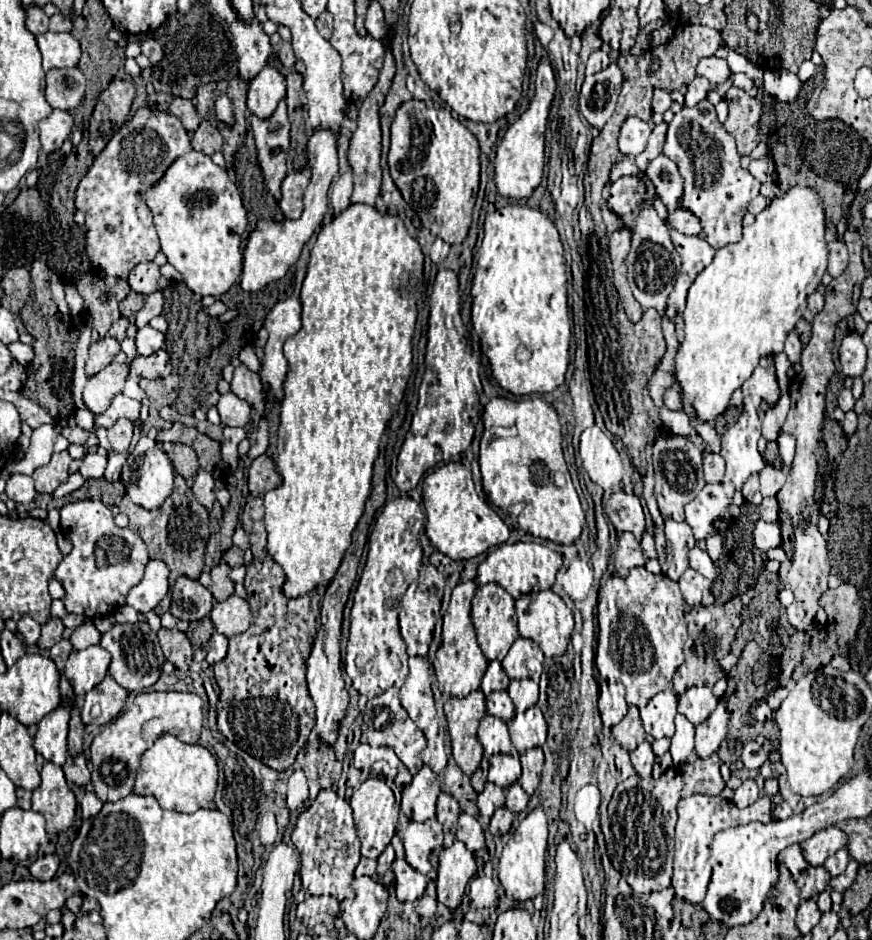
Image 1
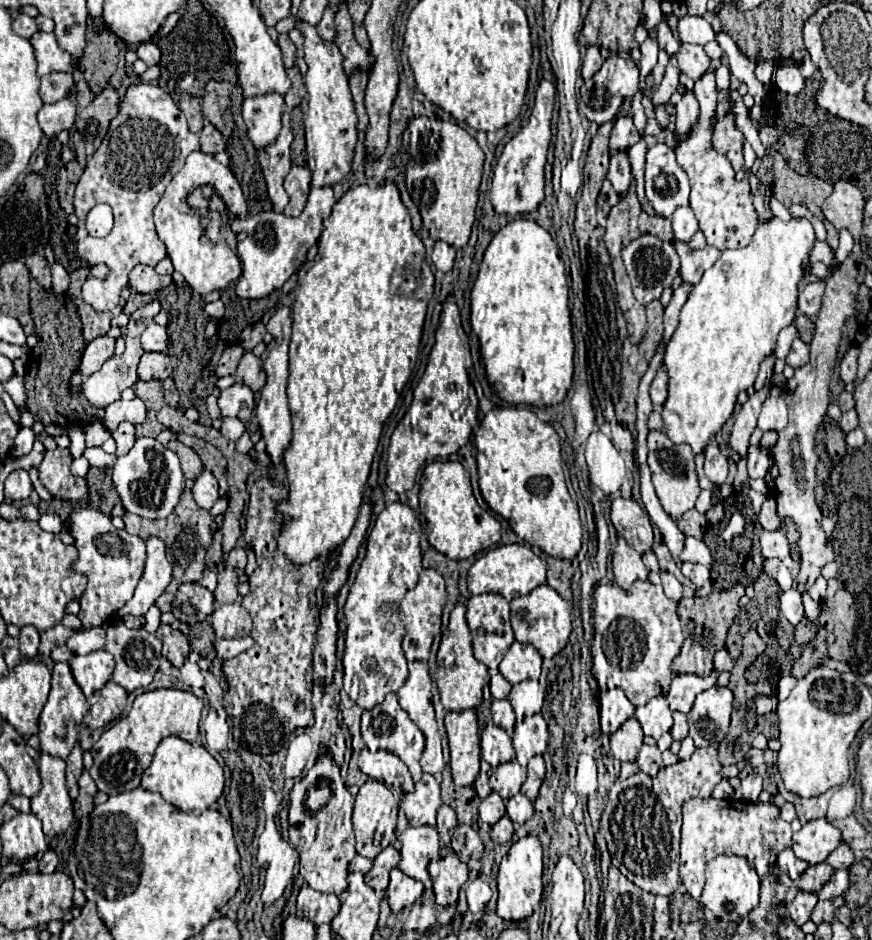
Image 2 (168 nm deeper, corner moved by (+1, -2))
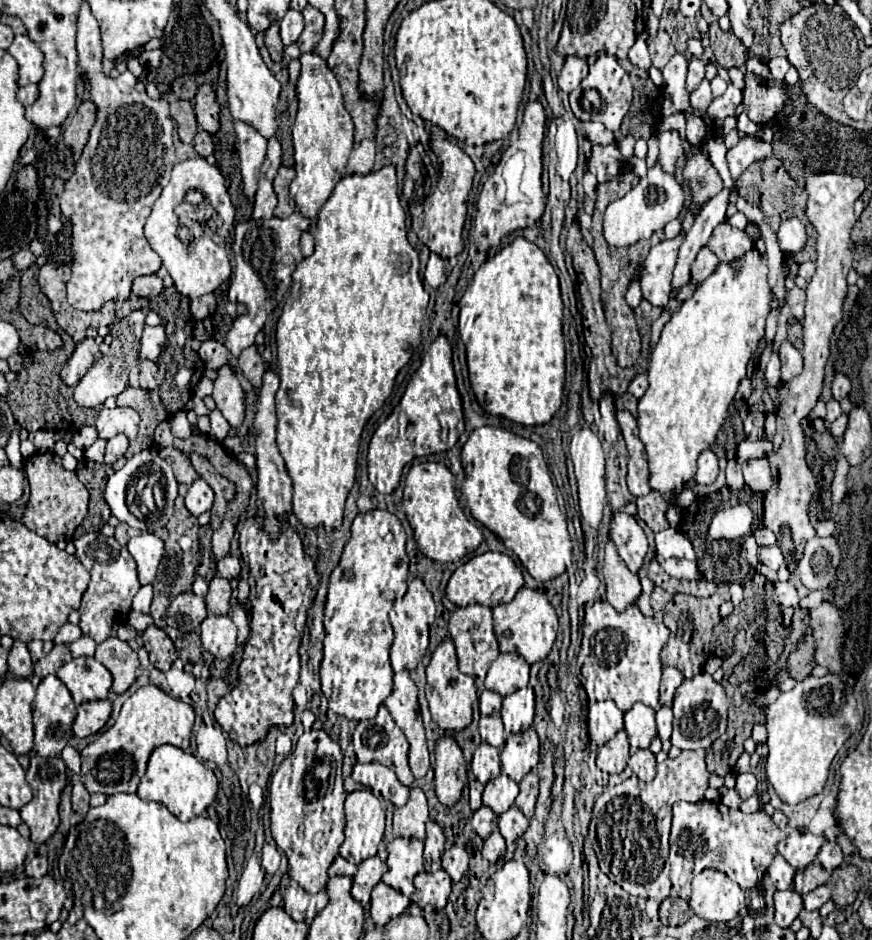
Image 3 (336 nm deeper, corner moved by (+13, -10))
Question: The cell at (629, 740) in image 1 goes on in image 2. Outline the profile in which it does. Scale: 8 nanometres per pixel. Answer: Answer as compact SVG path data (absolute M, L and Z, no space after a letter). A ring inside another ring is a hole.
M629 718L627 722L621 724L617 732L611 734L611 752L617 760L633 762L641 746L643 746L643 730L637 718Z

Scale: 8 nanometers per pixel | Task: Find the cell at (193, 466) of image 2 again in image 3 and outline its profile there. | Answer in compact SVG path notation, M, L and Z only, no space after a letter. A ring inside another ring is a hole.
M161 448L159 456L173 466L173 472L175 472L179 484L191 484L197 478L197 472L193 470L189 456L179 452L177 448Z

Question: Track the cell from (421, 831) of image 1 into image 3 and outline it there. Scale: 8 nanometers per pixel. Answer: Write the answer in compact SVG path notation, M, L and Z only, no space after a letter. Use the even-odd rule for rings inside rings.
M395 838L387 844L389 872L381 878L393 890L405 896L415 892L413 878L424 871L424 842L417 838Z

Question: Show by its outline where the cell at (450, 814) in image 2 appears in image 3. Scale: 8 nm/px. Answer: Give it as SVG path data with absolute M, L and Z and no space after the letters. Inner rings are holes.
M429 820L427 824L427 838L425 838L425 868L429 872L441 868L441 854L443 854L445 836L443 830Z

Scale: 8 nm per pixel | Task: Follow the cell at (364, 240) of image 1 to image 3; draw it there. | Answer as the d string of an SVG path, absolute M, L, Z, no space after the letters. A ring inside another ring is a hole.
M383 166L381 170L369 174L351 174L343 176L335 186L331 198L319 210L315 230L311 232L315 238L315 252L305 258L293 272L293 284L284 298L281 318L277 322L277 370L281 386L277 391L277 446L285 460L287 472L293 480L293 512L295 516L309 528L323 524L327 530L339 528L343 520L345 498L355 484L357 472L357 448L365 422L369 416L379 410L385 398L391 394L397 372L409 362L415 346L421 344L421 324L425 316L425 308L429 302L429 294L423 290L423 282L419 278L419 254L407 240L405 228L405 210L401 208L397 196L397 172L395 166Z

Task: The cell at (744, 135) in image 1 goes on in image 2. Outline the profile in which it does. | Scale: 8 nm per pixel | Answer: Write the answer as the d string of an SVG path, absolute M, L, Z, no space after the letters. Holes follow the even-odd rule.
M729 112L723 118L719 118L715 124L713 148L717 148L717 152L729 158L735 172L743 168L743 144L745 144L745 136L735 124L735 114Z

